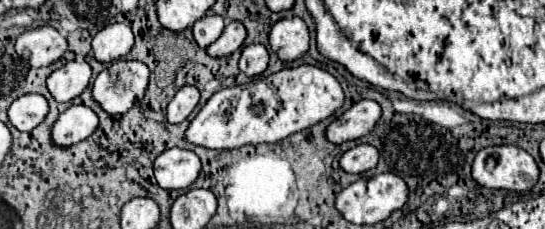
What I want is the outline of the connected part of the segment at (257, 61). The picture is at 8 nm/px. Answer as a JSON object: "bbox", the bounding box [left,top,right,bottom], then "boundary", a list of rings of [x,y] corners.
{"bbox":[240,44,268,76],"boundary":[[[250,44],[244,46],[240,56],[240,70],[248,76],[258,76],[268,66],[268,50],[262,44]]]}

